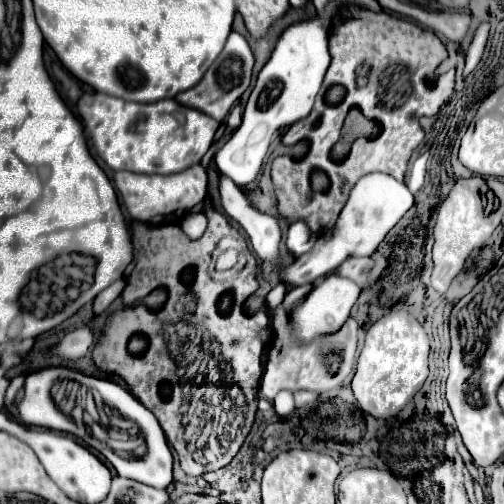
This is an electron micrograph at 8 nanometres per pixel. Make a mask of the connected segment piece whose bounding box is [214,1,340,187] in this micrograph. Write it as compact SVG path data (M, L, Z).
M328 1L322 15L286 27L268 63L258 73L256 85L242 115L242 125L214 157L220 173L231 178L239 187L245 187L258 177L272 133L280 127L290 127L310 113L332 59L328 53L328 29L324 25L324 17L332 19L338 9L340 5L336 1Z

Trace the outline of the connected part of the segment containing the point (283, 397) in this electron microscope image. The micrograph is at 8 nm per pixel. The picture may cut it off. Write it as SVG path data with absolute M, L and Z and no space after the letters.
M280 391L274 399L274 409L280 417L286 417L294 411L294 395L290 391Z

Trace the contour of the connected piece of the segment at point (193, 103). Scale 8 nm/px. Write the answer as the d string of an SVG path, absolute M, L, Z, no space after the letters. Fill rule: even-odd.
M232 31L232 33L228 35L228 41L226 41L222 53L220 53L220 55L216 57L216 61L210 65L210 69L206 71L206 75L202 77L202 81L200 81L196 87L184 91L184 93L182 93L180 97L176 97L176 99L178 99L182 105L194 107L194 109L198 109L198 111L214 117L216 121L222 121L222 119L228 115L228 111L232 109L234 101L248 89L250 79L252 79L252 67L254 67L254 57L252 57L252 51L250 51L246 39L244 39L240 33Z

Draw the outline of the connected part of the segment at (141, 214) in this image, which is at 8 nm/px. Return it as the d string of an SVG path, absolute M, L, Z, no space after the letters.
M194 165L174 175L138 175L138 173L116 171L114 183L122 193L124 205L132 219L142 221L146 225L170 225L170 223L178 223L180 217L184 217L192 207L204 201L208 177L202 165Z

